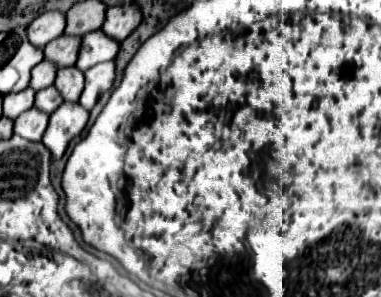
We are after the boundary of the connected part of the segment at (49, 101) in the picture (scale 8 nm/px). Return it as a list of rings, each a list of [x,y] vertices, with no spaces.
[[[50,86],[50,88],[44,88],[44,90],[36,92],[34,108],[38,108],[40,112],[50,114],[50,112],[54,112],[62,102],[64,102],[64,100],[62,100],[62,96],[56,92],[56,88],[54,88],[54,86]]]

